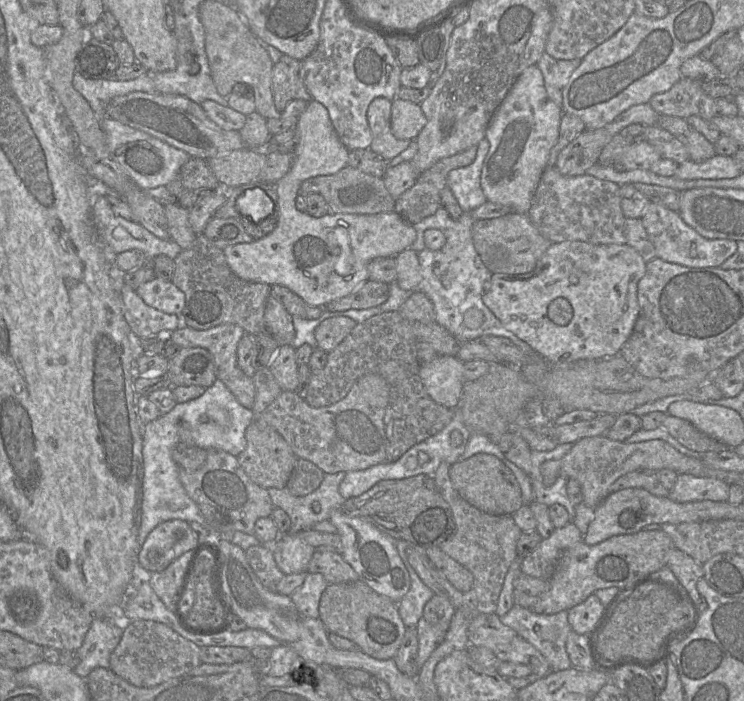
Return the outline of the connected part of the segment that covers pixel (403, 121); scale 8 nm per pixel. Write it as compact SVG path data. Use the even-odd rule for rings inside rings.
M394 99L391 106L391 132L399 140L415 140L426 125L419 104Z

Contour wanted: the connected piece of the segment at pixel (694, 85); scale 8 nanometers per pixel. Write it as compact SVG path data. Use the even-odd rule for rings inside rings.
M681 78L668 91L651 97L648 104L659 114L687 119L690 116L699 116L711 120L718 114L715 99L707 95L701 87L702 80Z

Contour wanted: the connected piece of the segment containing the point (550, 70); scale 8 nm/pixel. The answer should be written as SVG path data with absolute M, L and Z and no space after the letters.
M544 52L536 64L542 73L544 88L548 97L559 107L562 105L561 91L580 62L579 59L558 60Z

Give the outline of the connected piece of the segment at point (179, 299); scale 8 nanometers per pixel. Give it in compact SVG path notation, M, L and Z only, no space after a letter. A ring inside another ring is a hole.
M155 277L141 284L135 291L148 306L164 313L181 315L184 309L185 295L171 281Z

